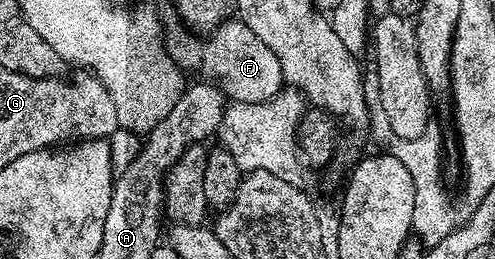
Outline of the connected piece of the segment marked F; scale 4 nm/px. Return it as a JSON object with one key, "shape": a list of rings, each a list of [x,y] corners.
{"shape":[[[226,20],[204,36],[190,32],[184,25],[176,24],[164,31],[163,41],[171,60],[181,71],[189,70],[201,80],[214,83],[226,99],[243,104],[270,102],[283,90],[279,60],[275,54],[240,20]]]}

